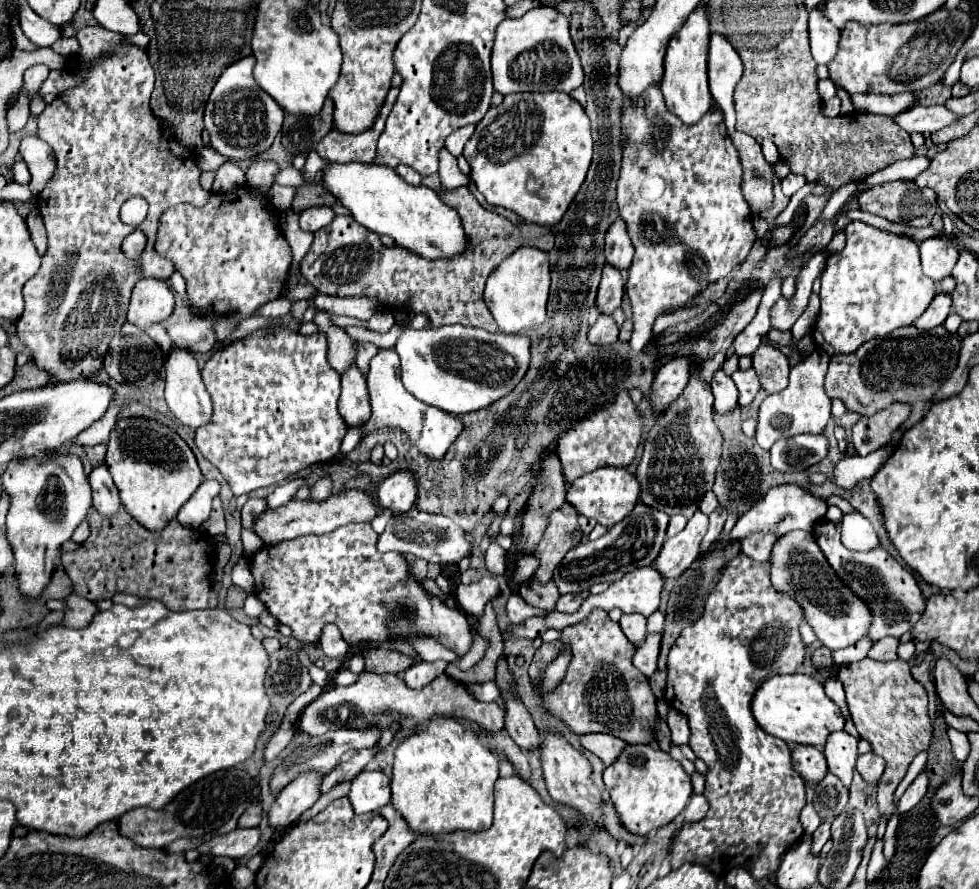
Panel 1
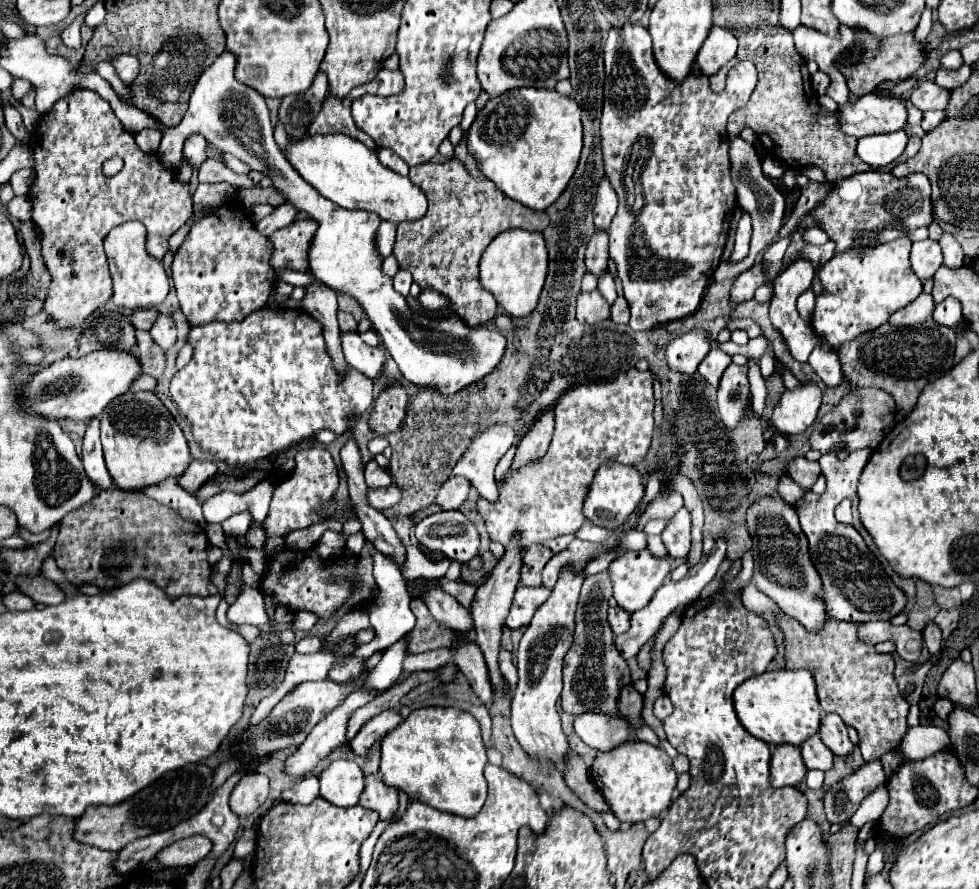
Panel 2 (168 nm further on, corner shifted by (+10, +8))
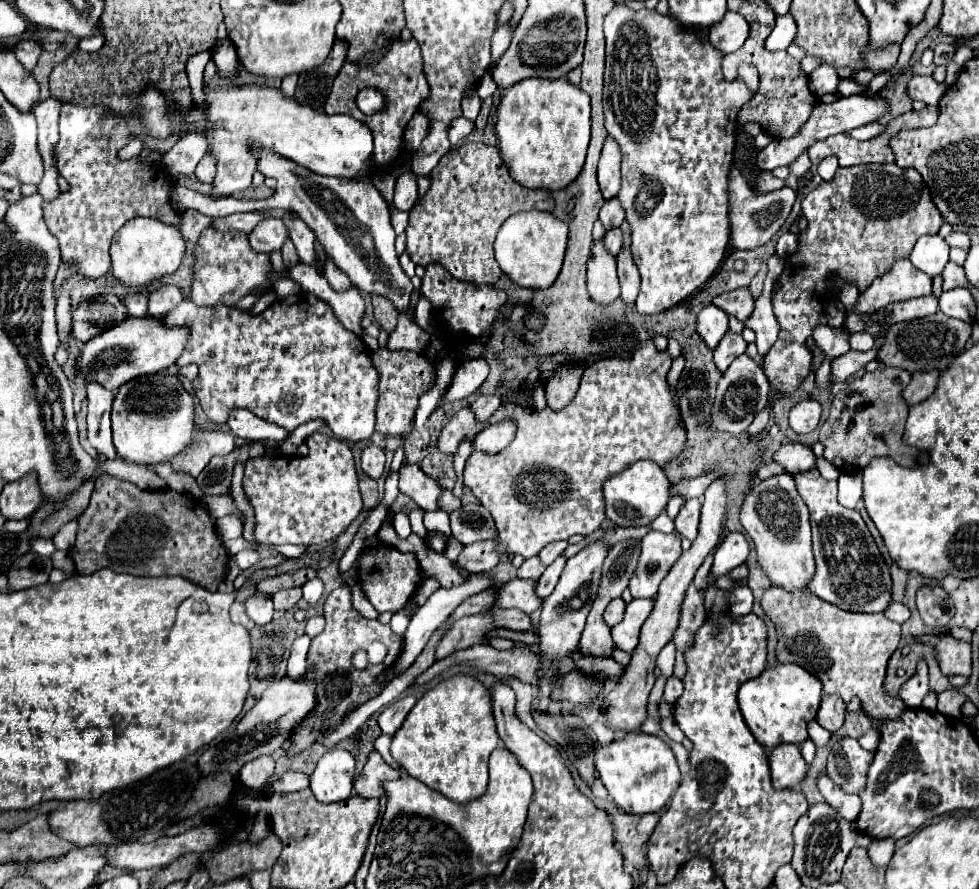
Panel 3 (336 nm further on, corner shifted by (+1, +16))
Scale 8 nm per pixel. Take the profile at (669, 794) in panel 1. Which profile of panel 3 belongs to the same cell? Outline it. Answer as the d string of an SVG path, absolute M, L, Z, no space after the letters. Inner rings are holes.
M644 732L626 734L622 740L600 748L596 754L596 772L616 806L638 816L664 810L682 782L682 774L670 746L660 736Z

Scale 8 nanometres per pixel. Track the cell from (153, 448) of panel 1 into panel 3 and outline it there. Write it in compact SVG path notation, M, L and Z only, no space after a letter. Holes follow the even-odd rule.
M140 376L118 388L112 406L114 446L122 460L144 466L170 462L192 444L194 436L194 398L182 388L176 376Z

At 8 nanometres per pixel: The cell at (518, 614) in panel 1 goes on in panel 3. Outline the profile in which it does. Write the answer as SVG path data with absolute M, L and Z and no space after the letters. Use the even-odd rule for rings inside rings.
M514 578L498 590L500 608L518 608L526 614L532 614L542 606L540 596L536 594L536 580L520 580Z

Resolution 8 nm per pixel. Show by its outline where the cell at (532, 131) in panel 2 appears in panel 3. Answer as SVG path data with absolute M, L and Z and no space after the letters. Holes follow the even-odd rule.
M526 78L504 90L496 108L494 134L498 140L500 156L508 166L510 176L518 184L532 190L562 190L574 182L584 168L586 148L590 142L590 96L578 86L570 84L568 78Z

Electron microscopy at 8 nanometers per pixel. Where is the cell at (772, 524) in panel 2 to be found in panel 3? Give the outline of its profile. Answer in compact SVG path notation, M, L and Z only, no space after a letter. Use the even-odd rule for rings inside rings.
M780 474L758 482L742 504L740 522L752 538L758 552L758 564L772 586L778 586L786 592L808 590L808 584L816 572L816 564L812 554L808 508L800 500L794 478L790 474Z

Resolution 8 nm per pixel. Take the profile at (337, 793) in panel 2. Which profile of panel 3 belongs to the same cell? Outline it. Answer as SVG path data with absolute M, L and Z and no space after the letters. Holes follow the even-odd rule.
M330 748L310 774L310 790L320 802L340 802L354 794L356 758L340 748Z

